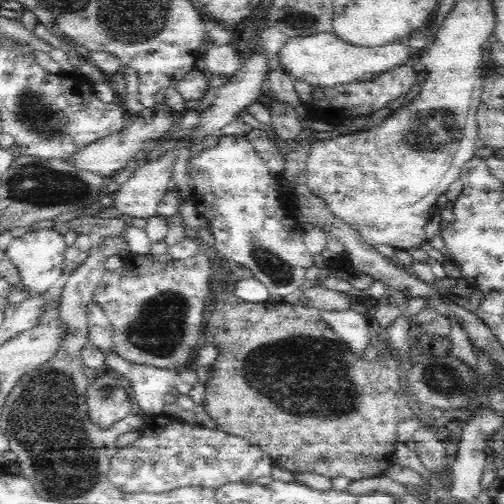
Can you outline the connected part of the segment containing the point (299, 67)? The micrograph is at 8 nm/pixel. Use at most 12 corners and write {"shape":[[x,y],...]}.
{"shape":[[296,36],[278,56],[292,79],[335,87],[412,63],[406,40]]}

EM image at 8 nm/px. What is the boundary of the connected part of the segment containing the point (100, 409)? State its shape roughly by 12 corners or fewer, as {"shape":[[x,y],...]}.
{"shape":[[104,369],[85,394],[87,415],[102,430],[132,414],[116,371]]}

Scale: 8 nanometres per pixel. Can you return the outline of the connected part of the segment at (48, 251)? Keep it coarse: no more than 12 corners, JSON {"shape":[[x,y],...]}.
{"shape":[[52,228],[16,238],[6,255],[30,295],[64,273],[63,237]]}

